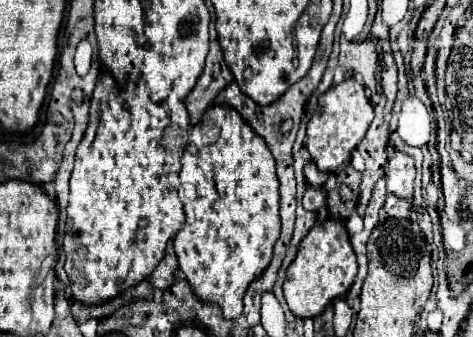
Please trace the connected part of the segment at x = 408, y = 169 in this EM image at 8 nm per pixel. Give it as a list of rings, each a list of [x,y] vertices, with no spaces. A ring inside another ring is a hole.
[[[396,150],[394,156],[390,158],[388,170],[386,170],[386,188],[388,188],[388,192],[410,200],[412,194],[414,194],[414,178],[416,178],[414,158],[406,152]]]

